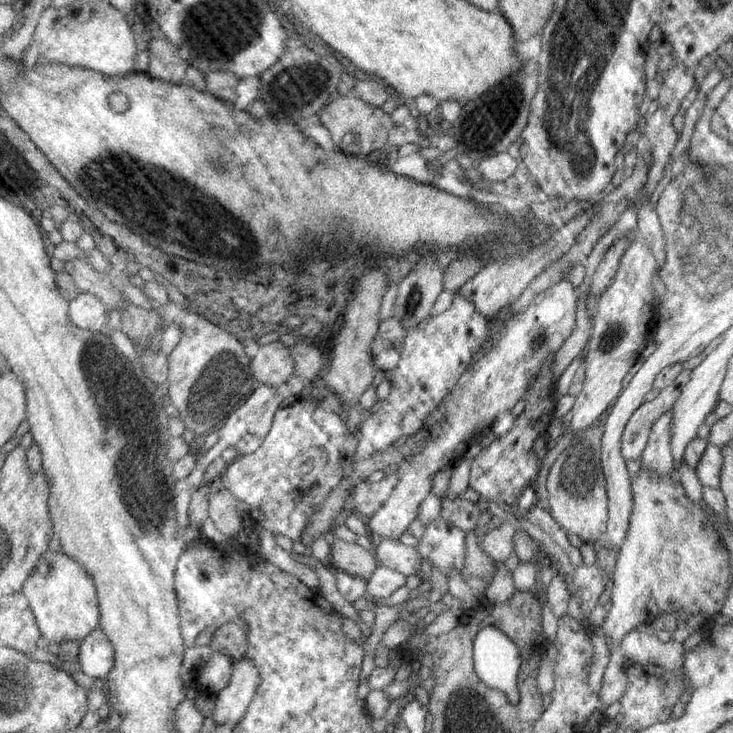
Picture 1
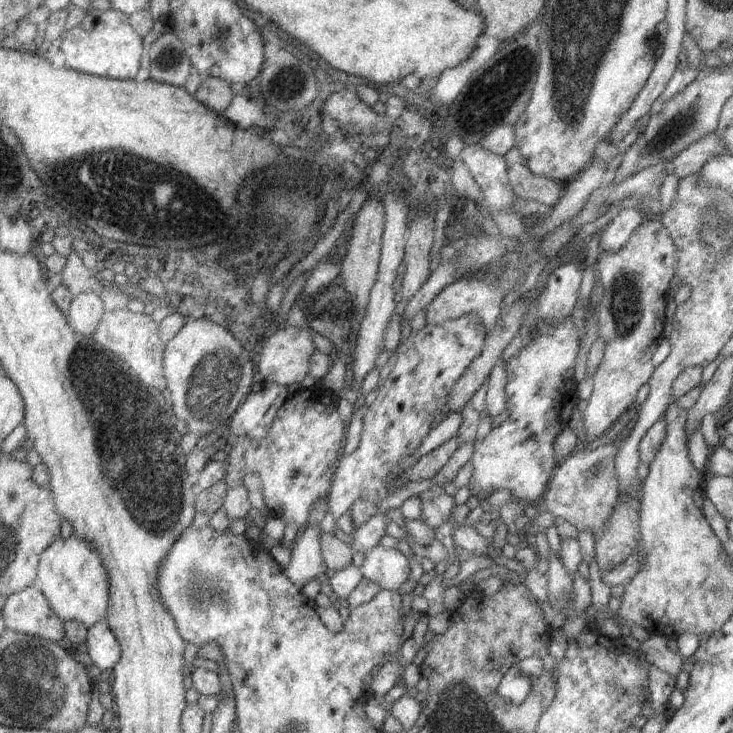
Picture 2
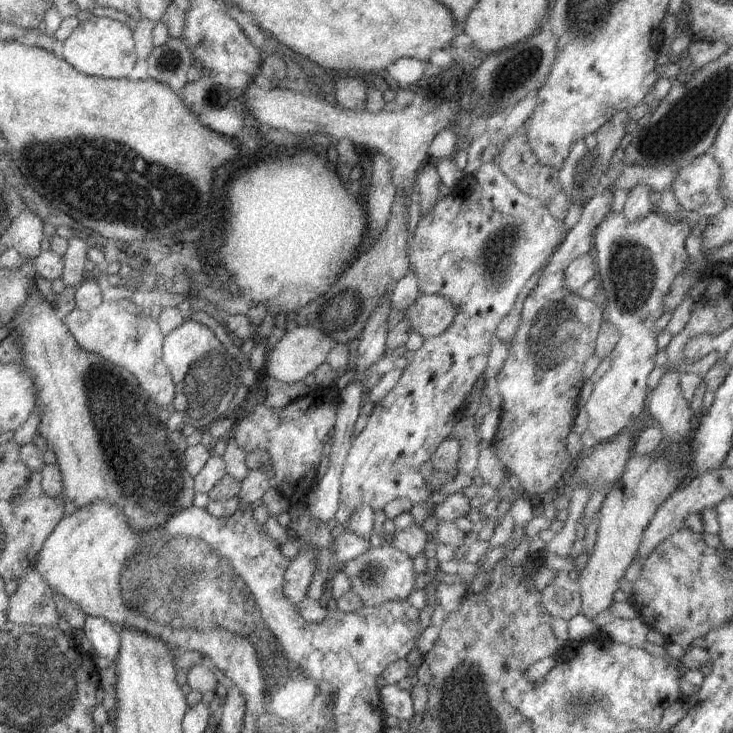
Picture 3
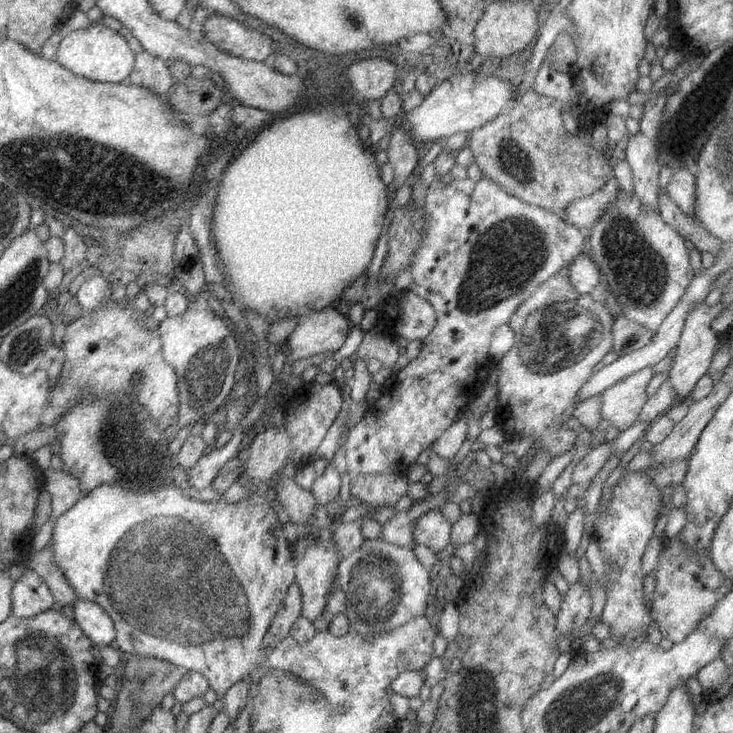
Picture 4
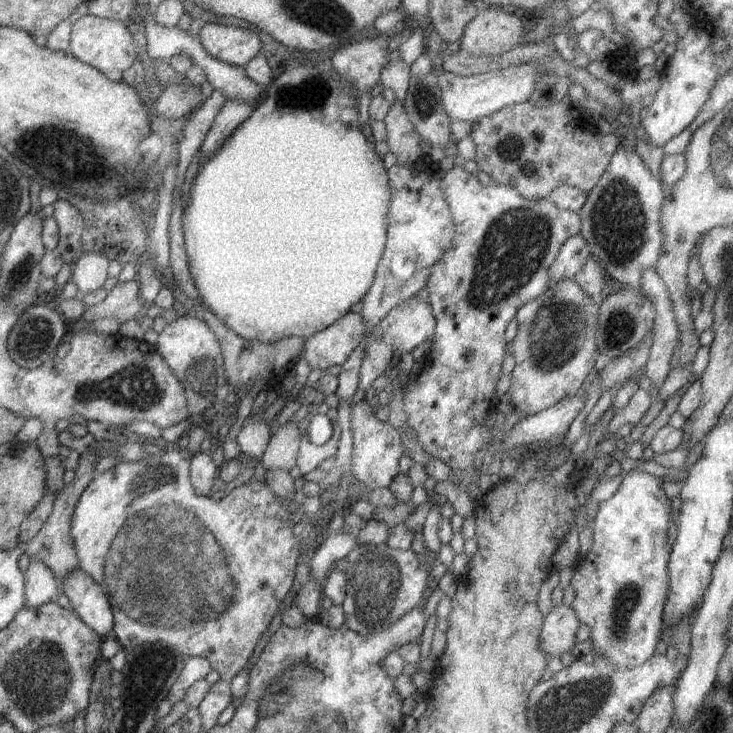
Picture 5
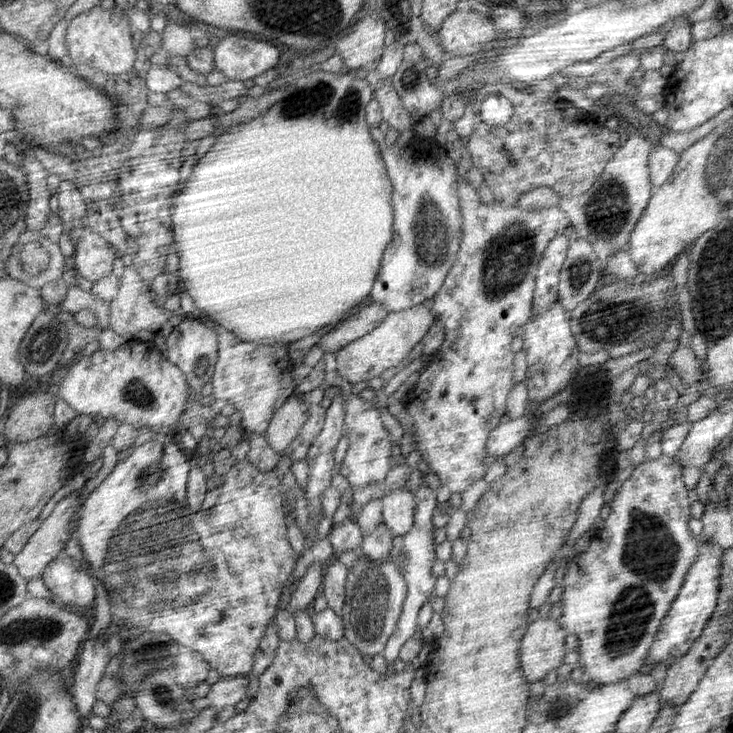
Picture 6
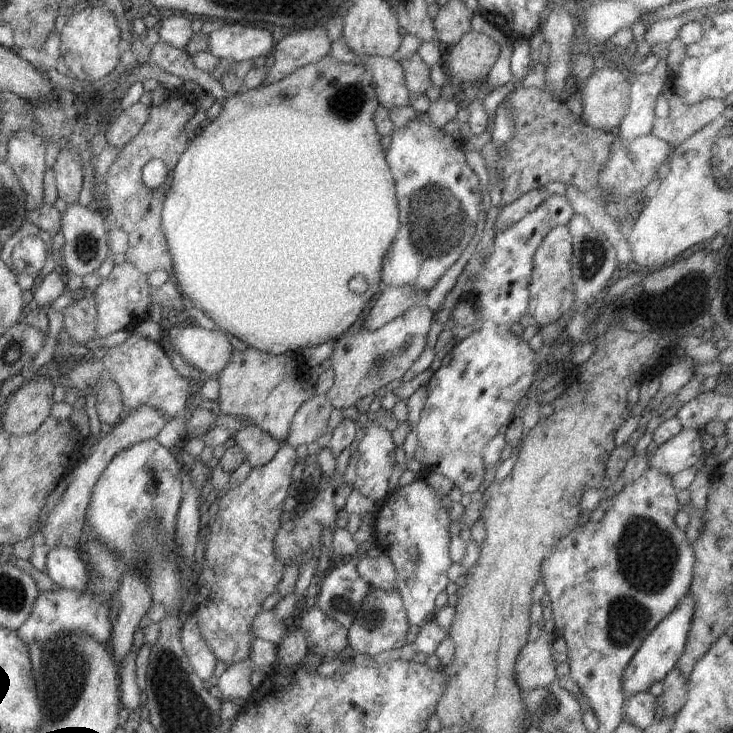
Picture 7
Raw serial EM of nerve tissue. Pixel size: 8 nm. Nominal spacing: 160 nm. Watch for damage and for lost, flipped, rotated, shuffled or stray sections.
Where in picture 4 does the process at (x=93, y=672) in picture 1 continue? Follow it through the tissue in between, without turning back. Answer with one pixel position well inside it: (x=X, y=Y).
(x=94, y=622)

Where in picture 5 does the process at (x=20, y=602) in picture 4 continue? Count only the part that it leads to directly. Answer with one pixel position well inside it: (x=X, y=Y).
(x=41, y=585)

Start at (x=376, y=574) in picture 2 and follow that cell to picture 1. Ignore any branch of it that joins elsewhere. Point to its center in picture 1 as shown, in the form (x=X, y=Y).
(x=392, y=555)

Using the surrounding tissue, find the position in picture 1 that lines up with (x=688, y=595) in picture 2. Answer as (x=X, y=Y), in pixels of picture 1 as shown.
(x=680, y=586)

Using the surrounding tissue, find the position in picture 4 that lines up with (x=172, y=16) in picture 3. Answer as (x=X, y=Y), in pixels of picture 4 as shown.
(x=177, y=17)

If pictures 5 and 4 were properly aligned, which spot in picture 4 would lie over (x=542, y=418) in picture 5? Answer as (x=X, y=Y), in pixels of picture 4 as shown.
(x=542, y=407)

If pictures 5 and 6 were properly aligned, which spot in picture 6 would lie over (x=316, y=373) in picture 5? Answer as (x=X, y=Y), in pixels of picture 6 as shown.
(x=306, y=367)

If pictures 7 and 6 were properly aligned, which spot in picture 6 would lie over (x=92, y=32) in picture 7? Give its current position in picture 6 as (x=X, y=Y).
(x=92, y=31)

